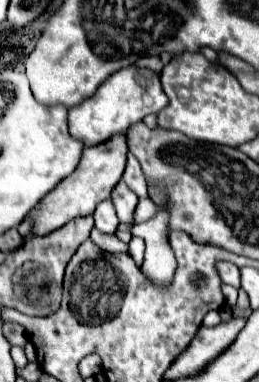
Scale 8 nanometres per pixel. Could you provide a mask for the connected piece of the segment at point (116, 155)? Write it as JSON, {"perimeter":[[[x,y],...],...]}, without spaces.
{"perimeter":[[[118,135],[118,137],[112,137],[110,141],[106,141],[102,145],[84,149],[82,151],[82,159],[80,159],[76,171],[72,175],[68,175],[66,179],[62,179],[30,211],[32,235],[48,235],[50,231],[60,229],[62,225],[66,225],[74,217],[86,217],[86,215],[90,215],[94,211],[96,203],[108,199],[112,187],[120,181],[120,177],[124,173],[124,165],[126,165],[126,153],[128,153],[126,135]]]}

